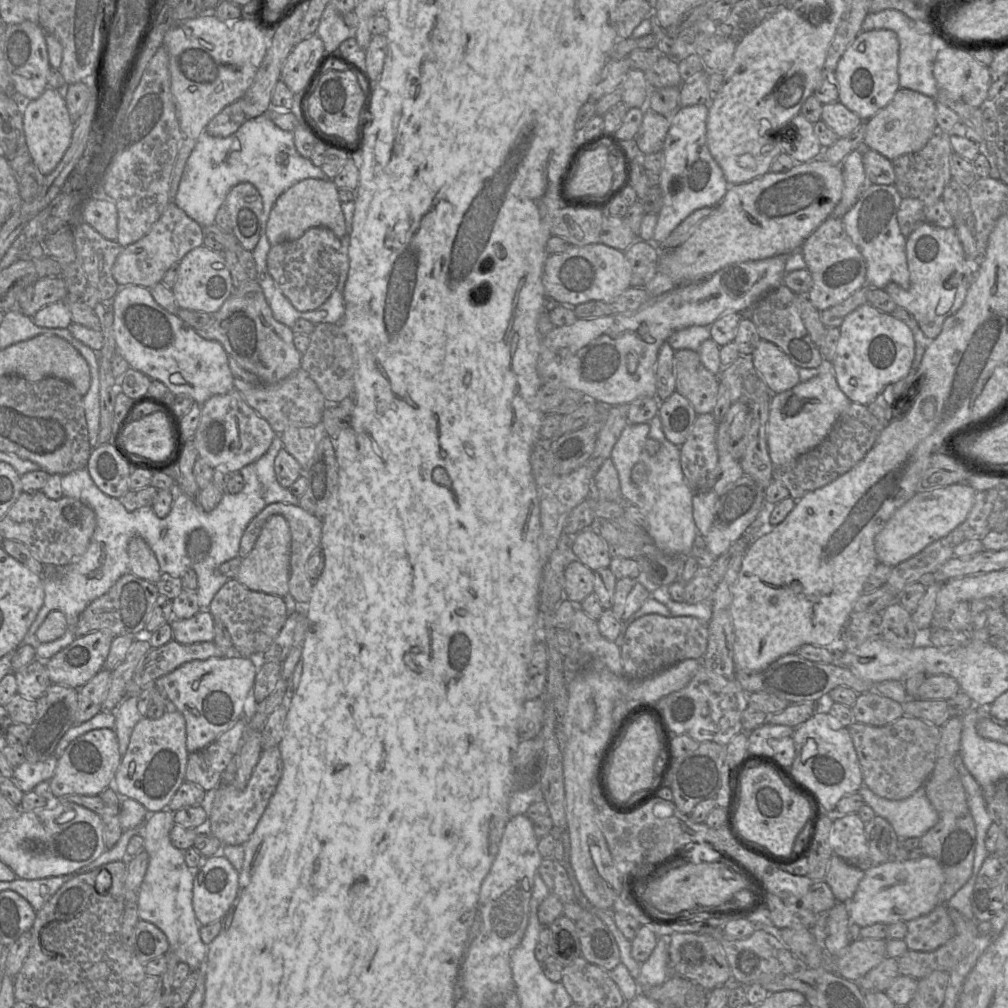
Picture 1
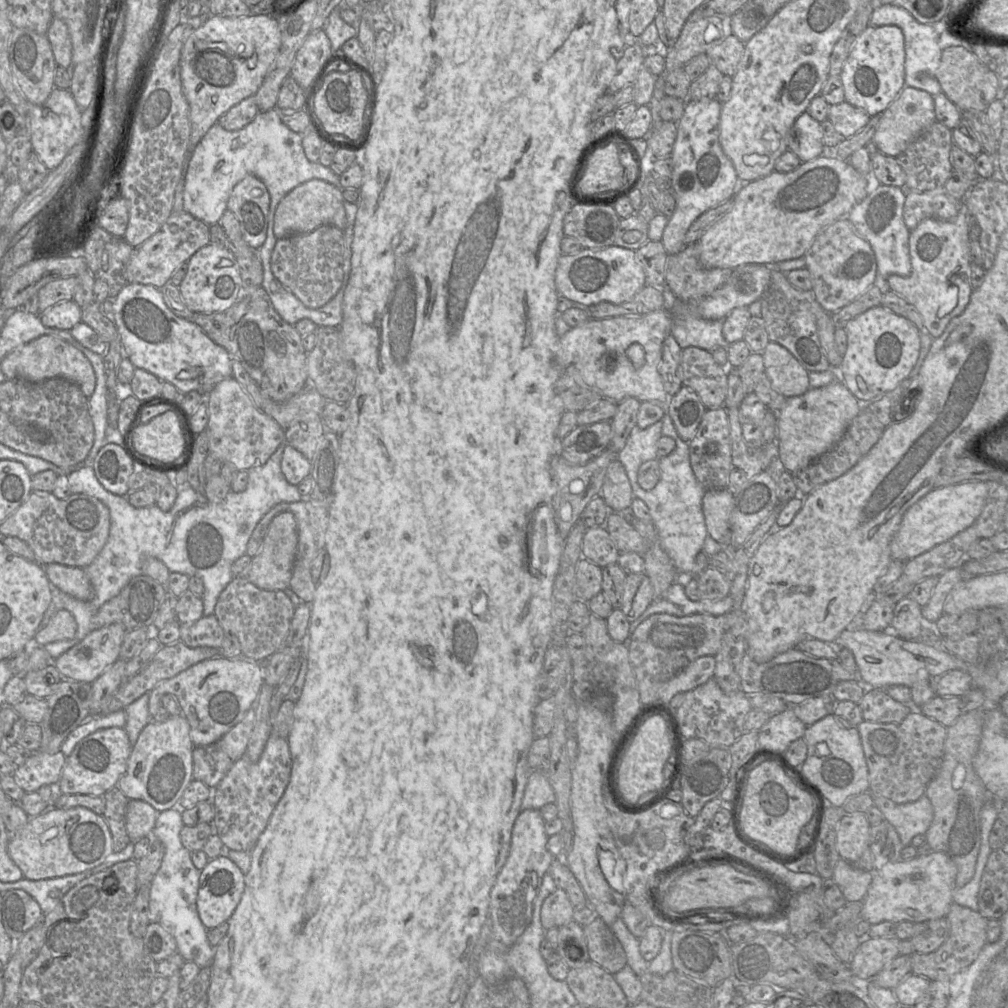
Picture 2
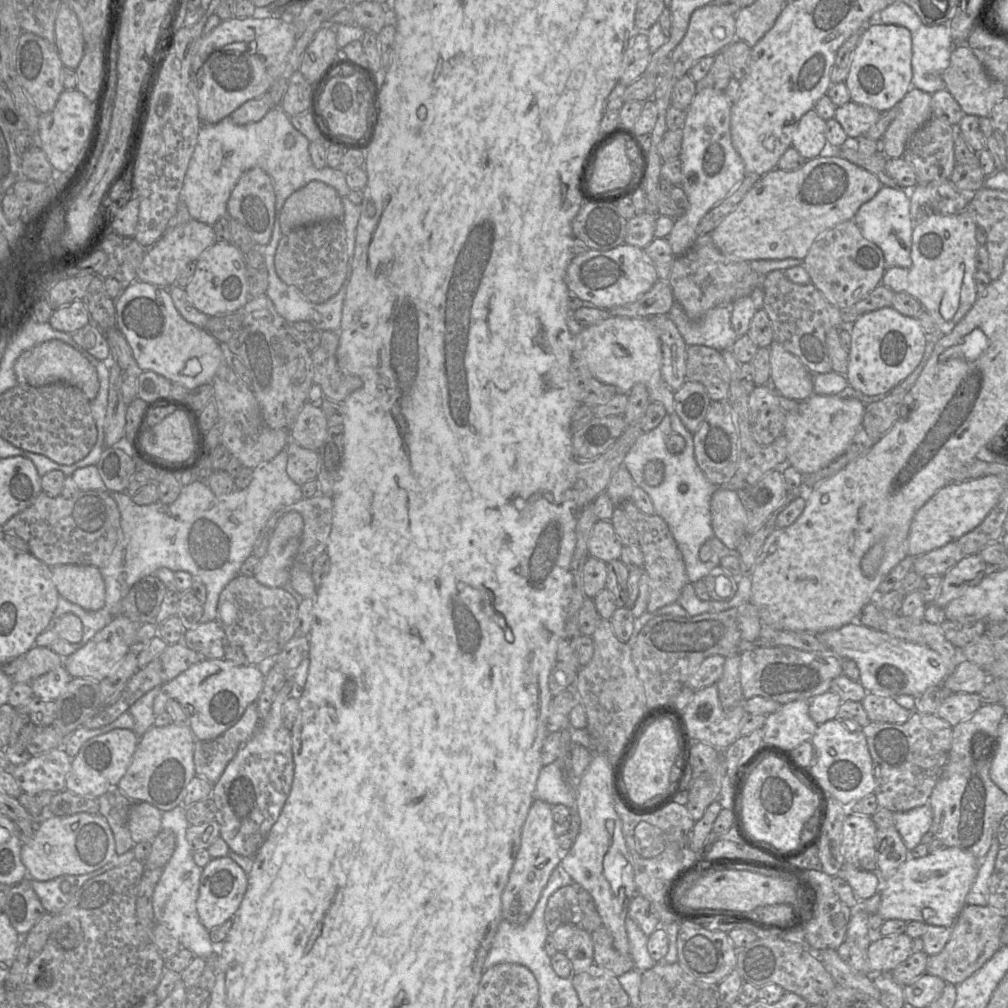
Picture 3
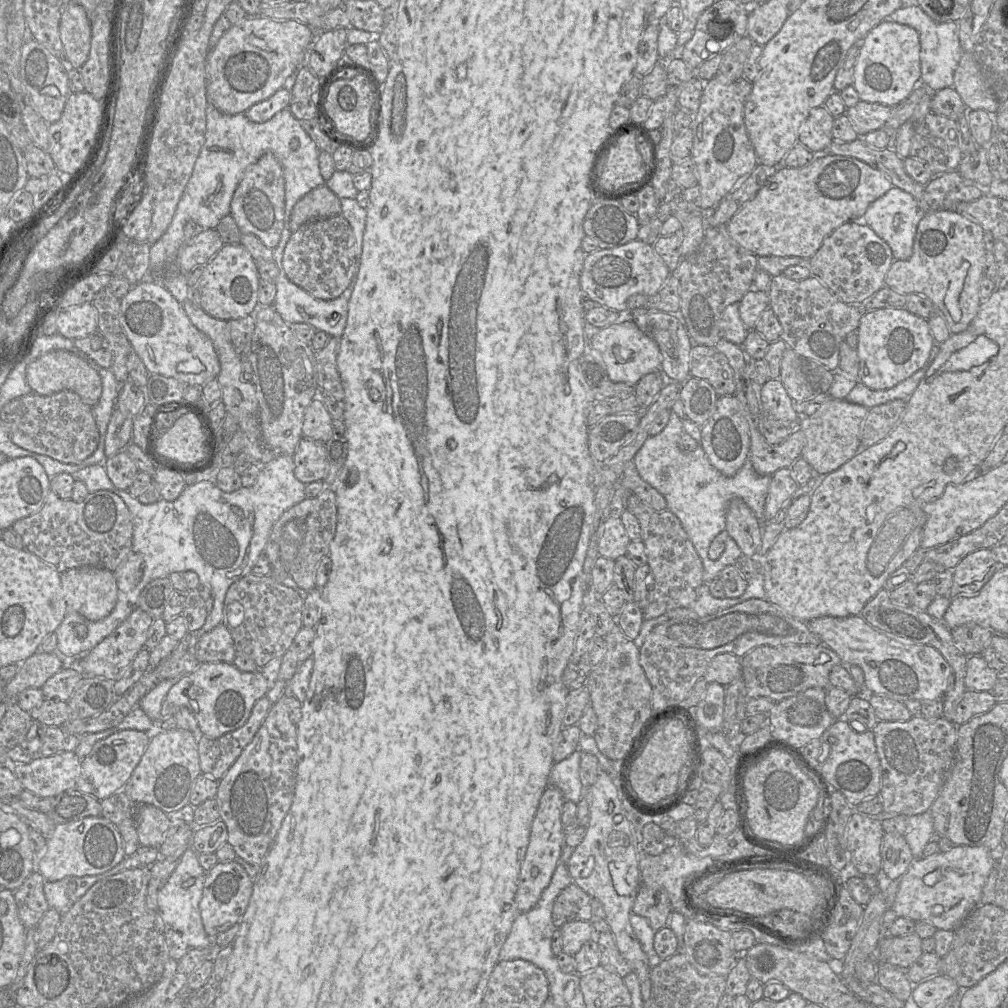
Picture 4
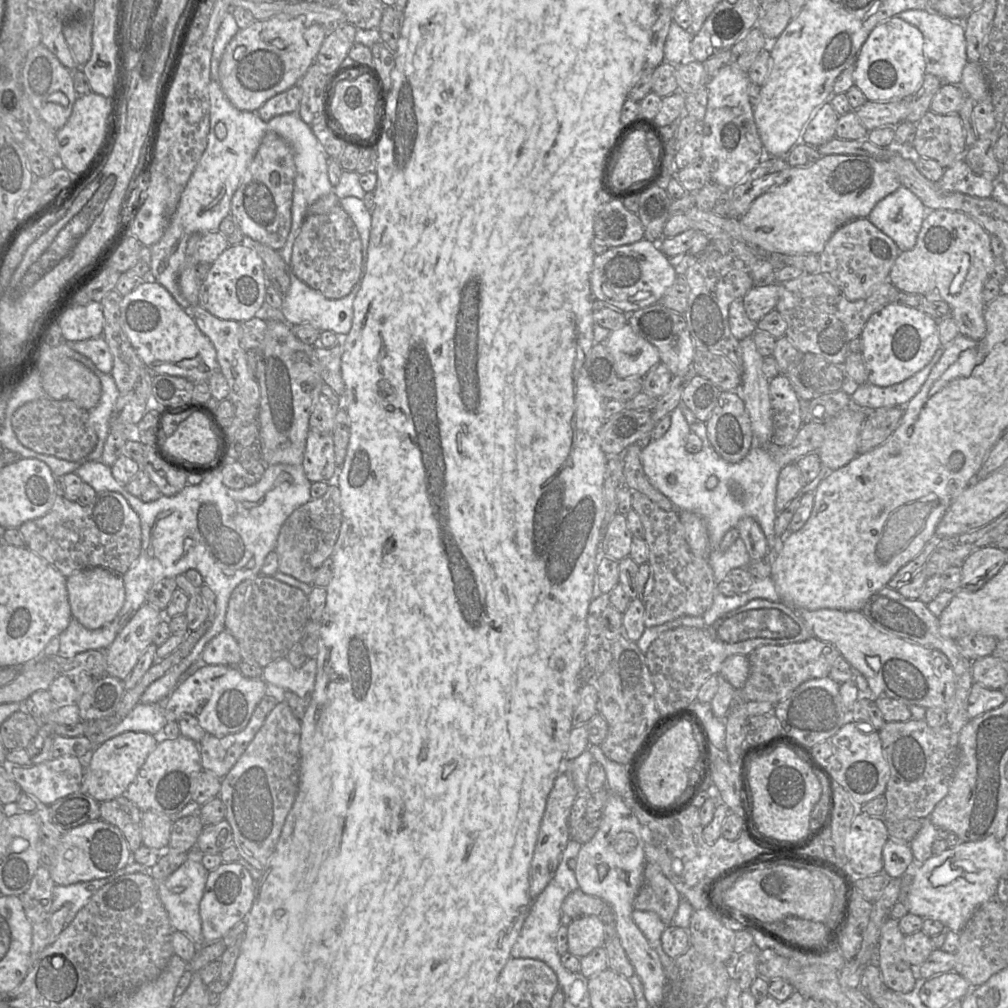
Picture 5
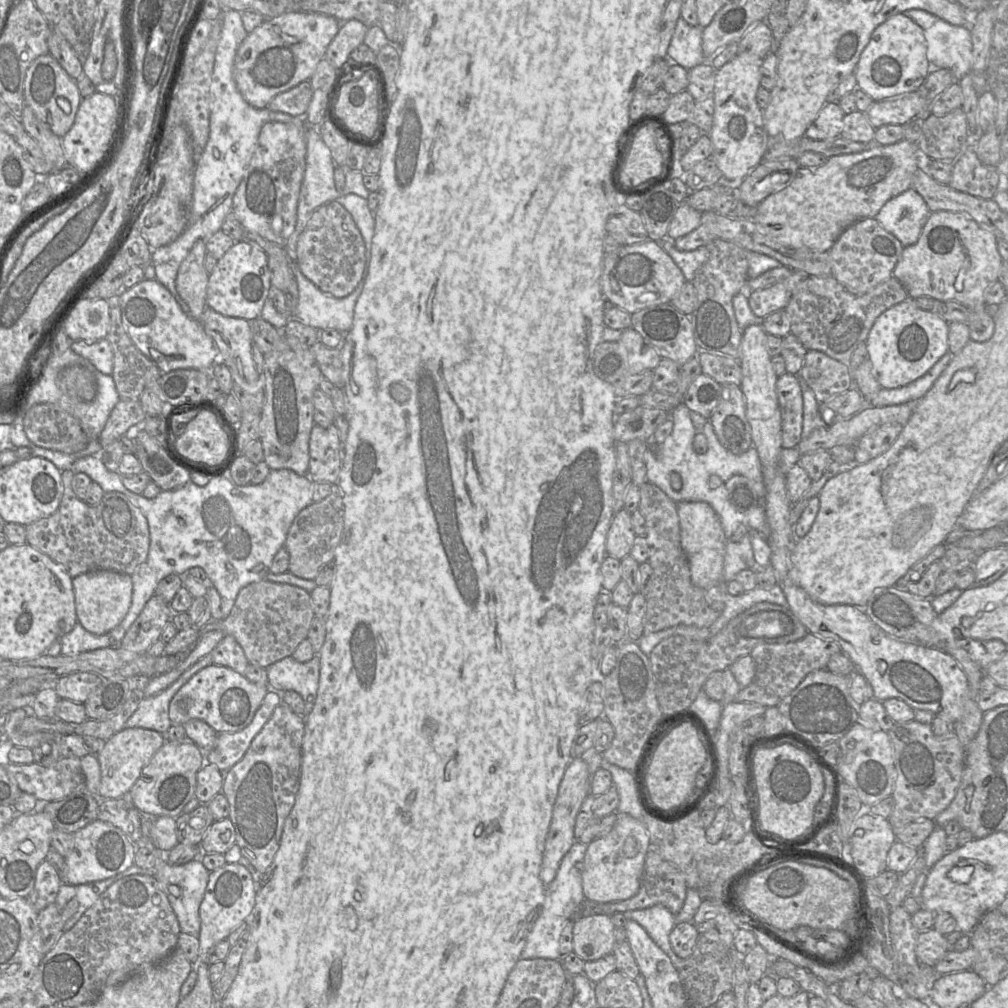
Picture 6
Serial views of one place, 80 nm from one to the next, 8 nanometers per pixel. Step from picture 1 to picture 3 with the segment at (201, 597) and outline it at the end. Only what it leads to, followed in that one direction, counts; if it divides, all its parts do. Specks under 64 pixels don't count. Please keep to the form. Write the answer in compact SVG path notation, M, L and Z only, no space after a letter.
M283 449L268 463L253 469L252 480L245 489L234 489L234 491L225 495L215 495L205 481L195 479L192 483L182 486L178 498L172 504L164 504L158 500L148 505L137 505L127 492L109 490L104 484L96 465L89 465L75 470L71 477L81 491L106 492L115 500L121 515L122 539L116 545L107 564L100 569L106 589L104 607L97 611L88 611L59 596L57 607L46 629L53 629L61 616L71 613L81 620L83 636L81 641L77 643L57 638L50 644L50 649L62 658L66 658L82 648L98 631L112 621L116 616L116 604L128 593L130 588L141 578L153 575L157 569L162 567L173 572L188 572L194 579L203 582L206 587L207 598L203 604L204 612L201 622L206 623L215 620L220 593L231 580L240 575L242 564L252 555L255 542L269 518L279 509L296 503L303 498L301 486L291 480L287 474L287 459L287 451Z

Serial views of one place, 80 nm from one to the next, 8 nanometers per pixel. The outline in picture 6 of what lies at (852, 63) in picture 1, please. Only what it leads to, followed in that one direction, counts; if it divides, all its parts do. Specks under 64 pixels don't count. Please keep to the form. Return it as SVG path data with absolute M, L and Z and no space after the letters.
M904 13L893 15L876 27L861 53L854 71L858 88L874 101L917 90L930 72L938 70L929 63L926 52L923 29Z

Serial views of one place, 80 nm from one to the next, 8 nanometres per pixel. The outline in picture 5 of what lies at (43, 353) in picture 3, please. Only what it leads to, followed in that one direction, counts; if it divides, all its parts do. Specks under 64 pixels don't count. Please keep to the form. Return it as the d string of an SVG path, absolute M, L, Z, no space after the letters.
M61 358L41 371L42 387L49 398L68 399L87 411L101 397L102 385L88 367L71 358Z

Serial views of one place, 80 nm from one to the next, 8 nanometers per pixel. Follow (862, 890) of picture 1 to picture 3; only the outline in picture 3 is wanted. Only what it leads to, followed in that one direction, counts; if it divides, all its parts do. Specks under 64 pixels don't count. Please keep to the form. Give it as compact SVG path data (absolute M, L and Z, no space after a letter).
M946 847L921 858L908 858L881 885L877 910L885 921L900 919L952 928L966 904L965 898L977 876L980 861L970 852Z

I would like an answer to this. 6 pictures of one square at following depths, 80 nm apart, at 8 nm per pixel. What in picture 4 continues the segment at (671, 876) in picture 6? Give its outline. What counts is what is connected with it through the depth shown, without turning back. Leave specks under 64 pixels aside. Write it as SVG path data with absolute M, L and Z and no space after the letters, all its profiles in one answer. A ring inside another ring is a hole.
M576 884L564 888L557 896L552 910L552 921L556 928L573 920L590 921L592 910L591 896ZM641 884L635 898L632 913L647 919L656 932L666 927L673 908L667 891L658 884Z

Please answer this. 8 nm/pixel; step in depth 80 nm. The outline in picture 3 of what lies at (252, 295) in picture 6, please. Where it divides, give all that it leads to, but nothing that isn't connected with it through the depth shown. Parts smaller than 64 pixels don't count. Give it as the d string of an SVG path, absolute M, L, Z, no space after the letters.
M220 242L205 249L196 260L194 275L184 290L195 308L209 317L242 309L250 299L247 268L242 251L233 243Z

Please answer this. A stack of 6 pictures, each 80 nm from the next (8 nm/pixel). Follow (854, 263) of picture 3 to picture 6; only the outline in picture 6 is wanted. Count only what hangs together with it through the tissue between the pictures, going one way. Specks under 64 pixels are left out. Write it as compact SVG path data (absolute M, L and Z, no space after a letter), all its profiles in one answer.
M864 218L848 226L828 251L831 272L839 283L855 295L863 295L892 276L904 246L874 218Z

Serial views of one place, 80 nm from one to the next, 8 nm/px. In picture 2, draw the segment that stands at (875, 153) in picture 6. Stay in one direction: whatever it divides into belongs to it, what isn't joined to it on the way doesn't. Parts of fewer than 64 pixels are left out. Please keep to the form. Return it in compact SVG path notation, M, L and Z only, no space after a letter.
M819 157L802 162L790 172L772 171L759 179L740 183L733 207L700 238L699 260L705 268L736 268L744 264L769 264L803 257L816 236L828 225L848 219L852 208L867 196L867 180L847 160Z

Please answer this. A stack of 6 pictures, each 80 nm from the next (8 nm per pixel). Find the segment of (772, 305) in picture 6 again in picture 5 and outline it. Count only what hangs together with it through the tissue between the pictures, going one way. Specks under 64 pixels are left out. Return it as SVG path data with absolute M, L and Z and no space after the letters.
M781 284L754 285L743 297L747 316L758 322L767 313L776 308L780 296Z

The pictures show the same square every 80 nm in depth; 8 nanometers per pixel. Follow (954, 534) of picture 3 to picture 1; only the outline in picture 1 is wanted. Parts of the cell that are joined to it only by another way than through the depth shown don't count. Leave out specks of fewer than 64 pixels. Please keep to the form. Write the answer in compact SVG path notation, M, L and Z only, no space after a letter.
M967 483L953 484L917 492L898 508L876 535L874 547L879 563L894 567L947 536L967 517L976 491Z

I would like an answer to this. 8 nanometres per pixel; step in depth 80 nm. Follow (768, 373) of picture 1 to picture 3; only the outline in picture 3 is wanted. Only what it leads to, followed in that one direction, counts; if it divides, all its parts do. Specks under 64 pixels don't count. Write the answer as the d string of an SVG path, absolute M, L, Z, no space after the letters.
M773 341L770 346L770 384L778 394L803 401L814 394L813 373L800 359L782 344Z

